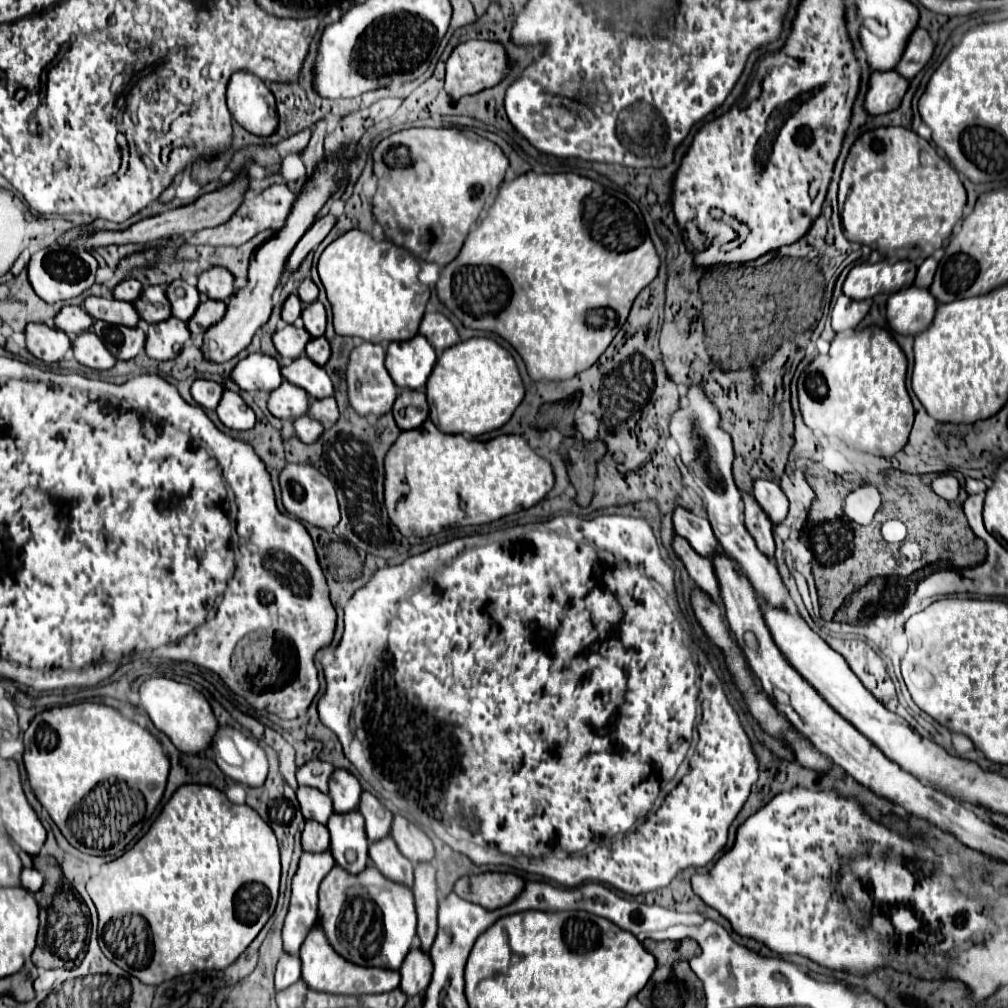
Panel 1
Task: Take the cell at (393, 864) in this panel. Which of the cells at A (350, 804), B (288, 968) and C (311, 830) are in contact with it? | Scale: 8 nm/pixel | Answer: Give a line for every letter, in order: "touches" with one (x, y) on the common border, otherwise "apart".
A: apart
B: apart
C: apart

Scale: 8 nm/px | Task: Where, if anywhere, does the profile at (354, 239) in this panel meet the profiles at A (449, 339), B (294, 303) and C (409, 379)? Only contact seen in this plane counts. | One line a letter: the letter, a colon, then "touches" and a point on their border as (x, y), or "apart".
A: touches (421, 321)
B: apart
C: touches (407, 339)

